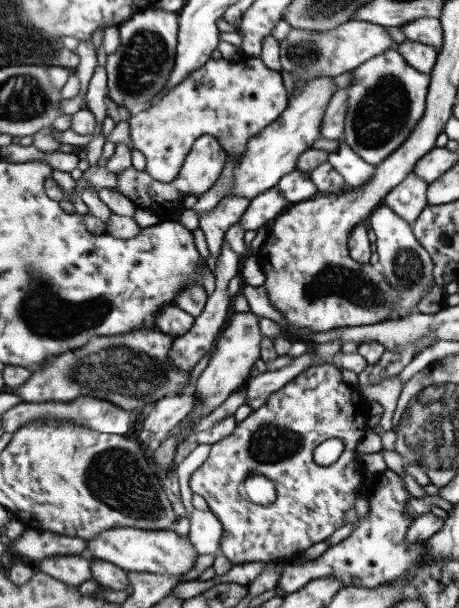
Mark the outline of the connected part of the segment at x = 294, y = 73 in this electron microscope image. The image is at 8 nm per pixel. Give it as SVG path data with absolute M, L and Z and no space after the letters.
M349 20L331 30L303 30L291 28L285 39L280 41L282 70L289 72L293 82L311 80L317 75L333 77L345 71L356 69L370 58L395 47L395 43L383 26L371 22Z

